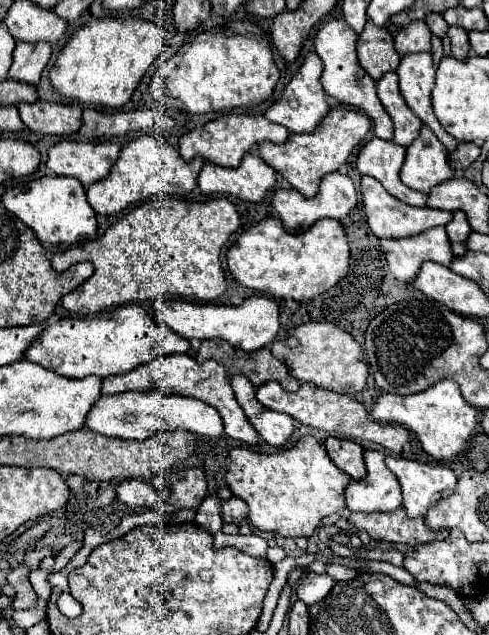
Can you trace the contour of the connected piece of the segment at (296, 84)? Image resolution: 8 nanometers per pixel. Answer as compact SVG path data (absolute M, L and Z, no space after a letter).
M308 53L304 57L304 63L302 67L298 69L298 73L292 77L292 81L286 85L284 93L280 95L280 99L268 107L264 111L266 119L270 119L272 123L280 123L284 125L290 133L310 133L316 129L316 125L320 125L320 121L324 119L324 115L330 111L328 103L326 103L326 95L324 95L324 89L320 85L320 75L322 75L322 61L316 53Z

